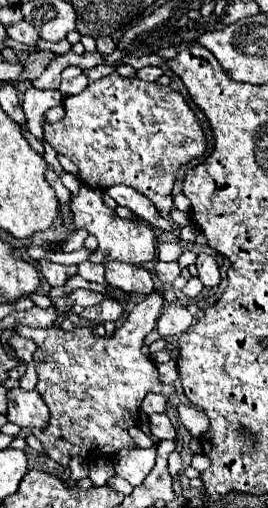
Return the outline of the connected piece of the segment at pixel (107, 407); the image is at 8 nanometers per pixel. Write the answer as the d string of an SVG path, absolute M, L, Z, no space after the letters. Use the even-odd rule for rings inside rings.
M156 292L150 294L146 304L136 304L126 322L109 338L97 336L90 327L74 328L72 332L62 328L16 328L20 336L38 344L34 354L38 374L36 390L50 408L50 420L44 428L32 428L32 434L42 442L52 460L68 466L74 456L90 462L114 458L124 448L136 448L128 428L138 424L140 406L146 395L152 392L168 398L174 392L174 386L158 382L156 364L140 352L146 334L156 326L160 308L162 296Z

